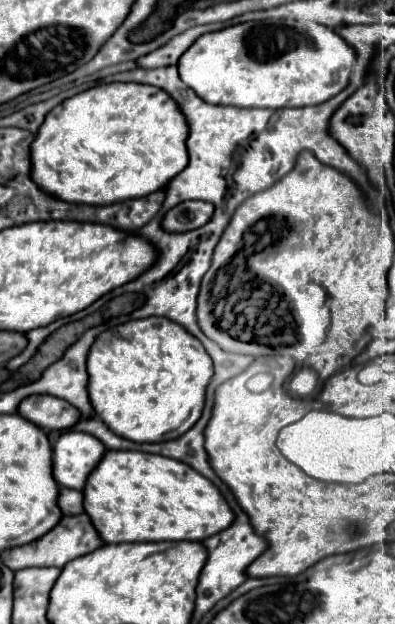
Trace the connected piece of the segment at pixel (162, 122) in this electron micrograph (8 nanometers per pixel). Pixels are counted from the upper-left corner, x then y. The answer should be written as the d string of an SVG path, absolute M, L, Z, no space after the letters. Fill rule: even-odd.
M134 82L100 84L58 104L44 120L32 146L34 180L66 202L104 206L152 194L188 166L188 122L178 102L162 88Z

